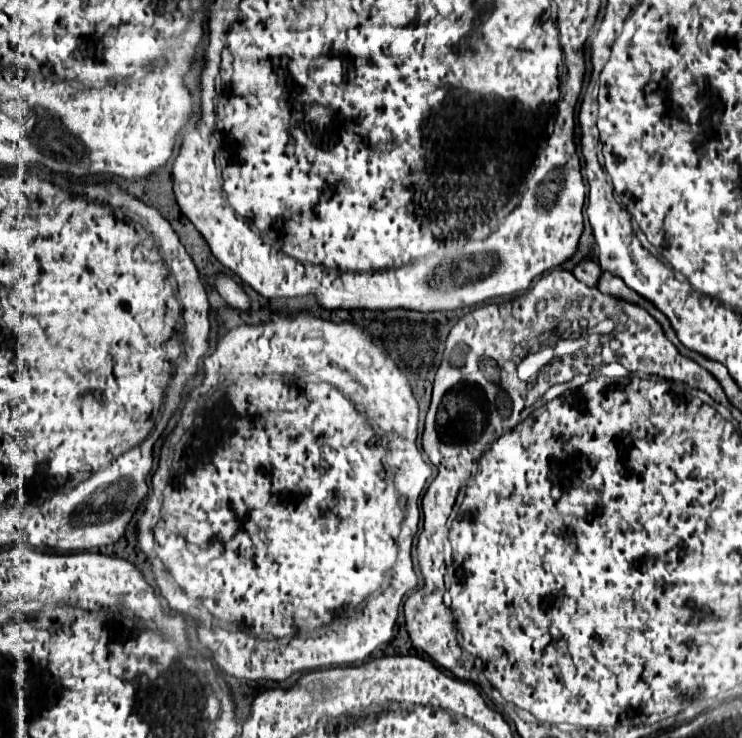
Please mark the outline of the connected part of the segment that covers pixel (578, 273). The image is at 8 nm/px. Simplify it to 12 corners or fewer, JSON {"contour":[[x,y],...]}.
{"contour":[[578,262],[572,274],[588,286],[596,286],[600,266]]}

